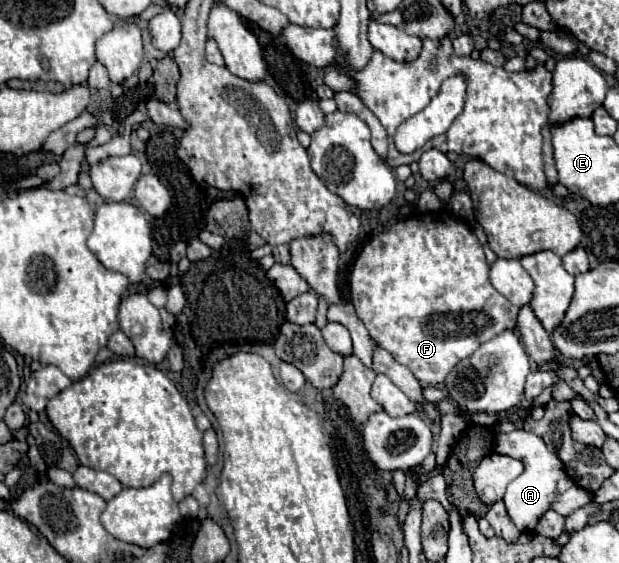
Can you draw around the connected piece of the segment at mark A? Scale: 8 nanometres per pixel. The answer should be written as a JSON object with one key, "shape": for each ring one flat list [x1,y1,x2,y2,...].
{"shape":[[515,429,511,433,501,433,499,435,499,453,515,457,525,465,525,471,515,481,509,483,505,499,503,499,513,523,517,525,517,529,535,531,537,521,541,519,541,515,545,511,553,509,559,515,567,517,575,509,589,503,589,493,585,489,571,489,571,491,563,491,563,493,557,491,557,481,559,481,561,475,565,475,565,467,563,467,561,459,553,451,547,449,545,441,539,435,529,433,525,429]]}

